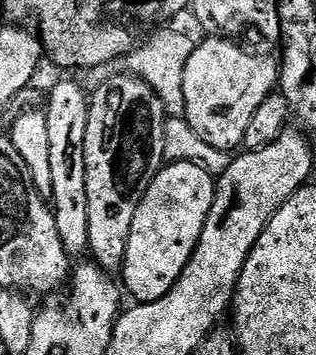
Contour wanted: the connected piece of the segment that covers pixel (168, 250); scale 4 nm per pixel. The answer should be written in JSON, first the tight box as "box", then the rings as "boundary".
{"box":[122,160,217,304],"boundary":[[[183,160],[177,164],[168,162],[160,169],[160,173],[150,182],[138,210],[134,214],[134,226],[130,226],[130,238],[126,246],[126,258],[122,269],[123,287],[133,296],[133,301],[149,304],[162,298],[174,286],[174,282],[188,265],[188,259],[198,246],[202,226],[206,226],[206,218],[210,214],[212,199],[216,196],[217,181],[202,166]]]}

